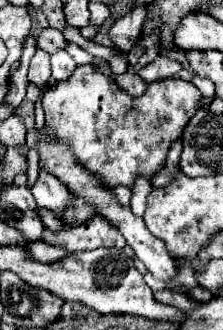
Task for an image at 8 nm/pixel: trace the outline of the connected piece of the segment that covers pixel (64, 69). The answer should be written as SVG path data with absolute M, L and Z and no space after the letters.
M57 49L51 55L51 69L53 69L53 77L57 81L63 81L63 79L67 79L73 73L75 61L73 61L73 57L65 49Z

